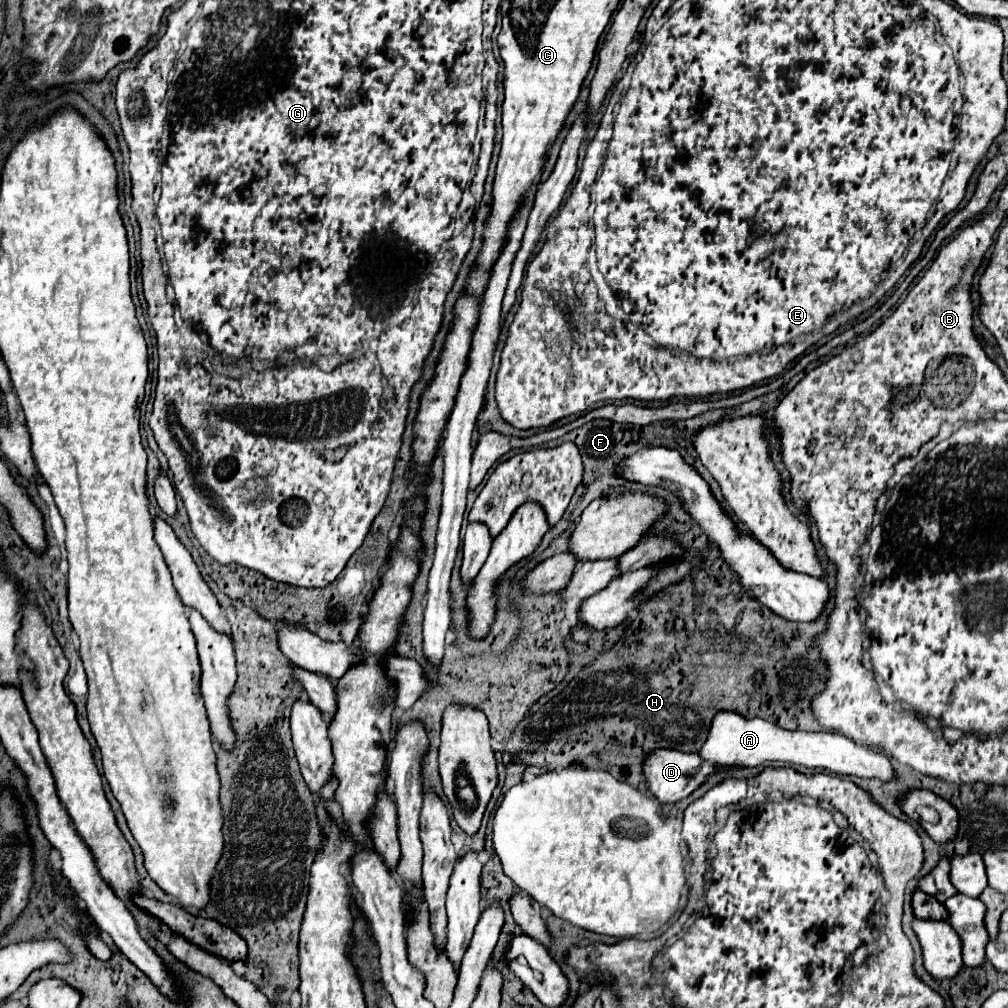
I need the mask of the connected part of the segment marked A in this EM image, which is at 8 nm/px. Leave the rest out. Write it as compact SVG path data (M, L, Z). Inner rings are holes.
M718 712L712 720L708 742L702 746L700 756L708 758L708 762L720 764L742 764L742 766L756 767L764 761L782 761L792 766L806 766L806 768L826 768L836 775L862 776L862 778L878 778L878 780L892 780L894 768L888 758L876 754L871 747L854 744L852 740L844 738L836 732L790 732L762 718L746 720L736 712Z

